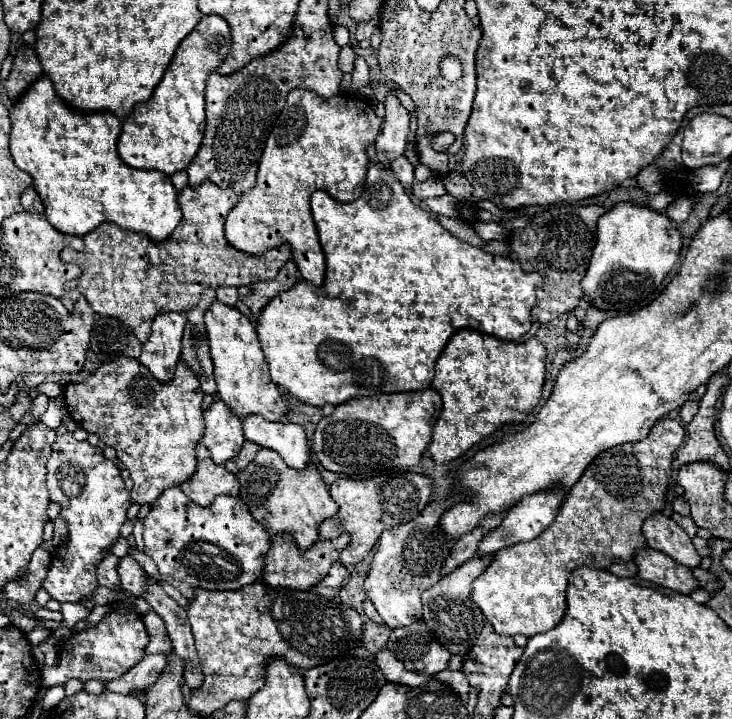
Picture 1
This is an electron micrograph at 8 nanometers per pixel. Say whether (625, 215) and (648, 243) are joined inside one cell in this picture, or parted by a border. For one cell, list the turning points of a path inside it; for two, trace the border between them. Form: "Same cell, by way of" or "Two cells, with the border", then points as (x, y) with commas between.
Same cell, by way of (627, 224), (646, 234)

